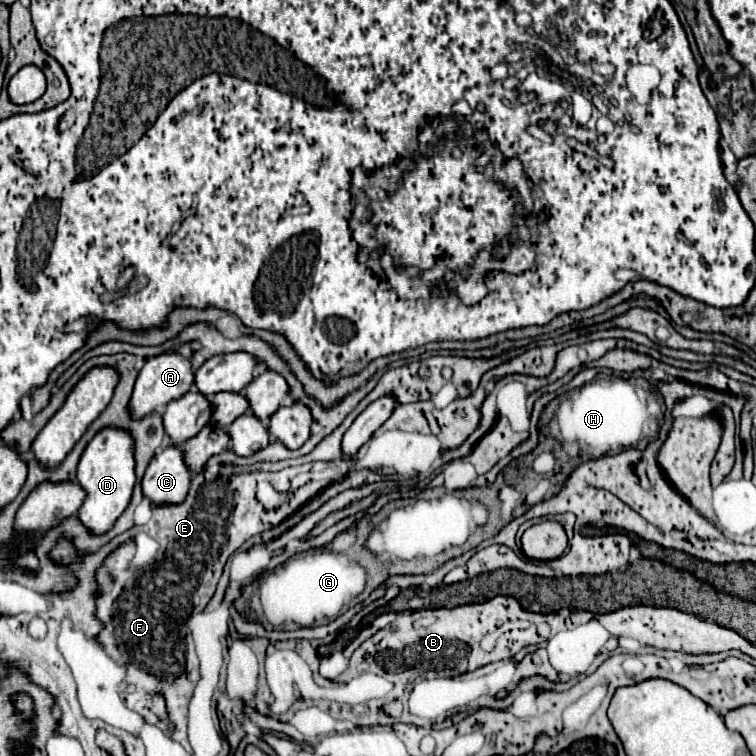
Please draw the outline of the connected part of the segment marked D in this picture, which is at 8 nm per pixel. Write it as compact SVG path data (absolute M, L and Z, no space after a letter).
M104 428L100 430L94 440L86 446L80 458L80 470L76 474L78 484L84 488L86 498L84 504L78 508L78 520L88 528L90 534L100 536L112 530L114 522L130 504L132 488L136 482L134 476L134 440L128 432L118 428Z

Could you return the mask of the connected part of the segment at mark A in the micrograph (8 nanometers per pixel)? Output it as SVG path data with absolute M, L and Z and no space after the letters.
M172 352L172 354L162 354L162 356L146 360L142 372L136 378L134 392L132 392L132 398L128 402L130 416L134 420L140 420L140 418L152 414L154 410L158 410L158 406L166 406L168 402L182 398L192 388L192 384L194 384L194 370L192 370L190 360L186 356Z

